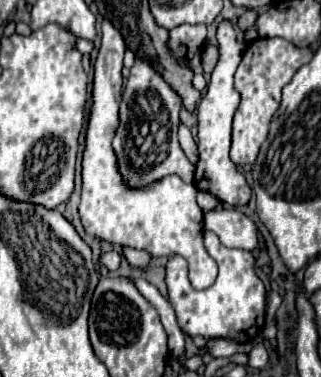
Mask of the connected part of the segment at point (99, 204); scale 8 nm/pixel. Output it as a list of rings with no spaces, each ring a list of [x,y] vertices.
[[[102,22],[102,46],[94,64],[94,92],[92,92],[92,114],[88,122],[88,134],[86,134],[86,148],[84,148],[84,160],[82,160],[82,202],[80,202],[80,218],[82,226],[88,234],[94,234],[102,238],[104,242],[110,244],[120,244],[120,246],[132,246],[132,248],[144,248],[148,250],[154,258],[156,256],[170,256],[170,254],[180,254],[188,260],[190,264],[190,282],[196,290],[204,290],[214,284],[214,278],[218,274],[216,262],[210,258],[210,254],[204,248],[202,242],[202,210],[196,204],[196,188],[194,184],[182,182],[178,176],[166,176],[160,182],[152,184],[150,188],[134,190],[122,184],[122,176],[118,174],[116,168],[116,156],[110,146],[112,136],[118,126],[118,100],[122,94],[122,58],[124,58],[126,44],[122,42],[122,34],[110,26],[110,22]]]

